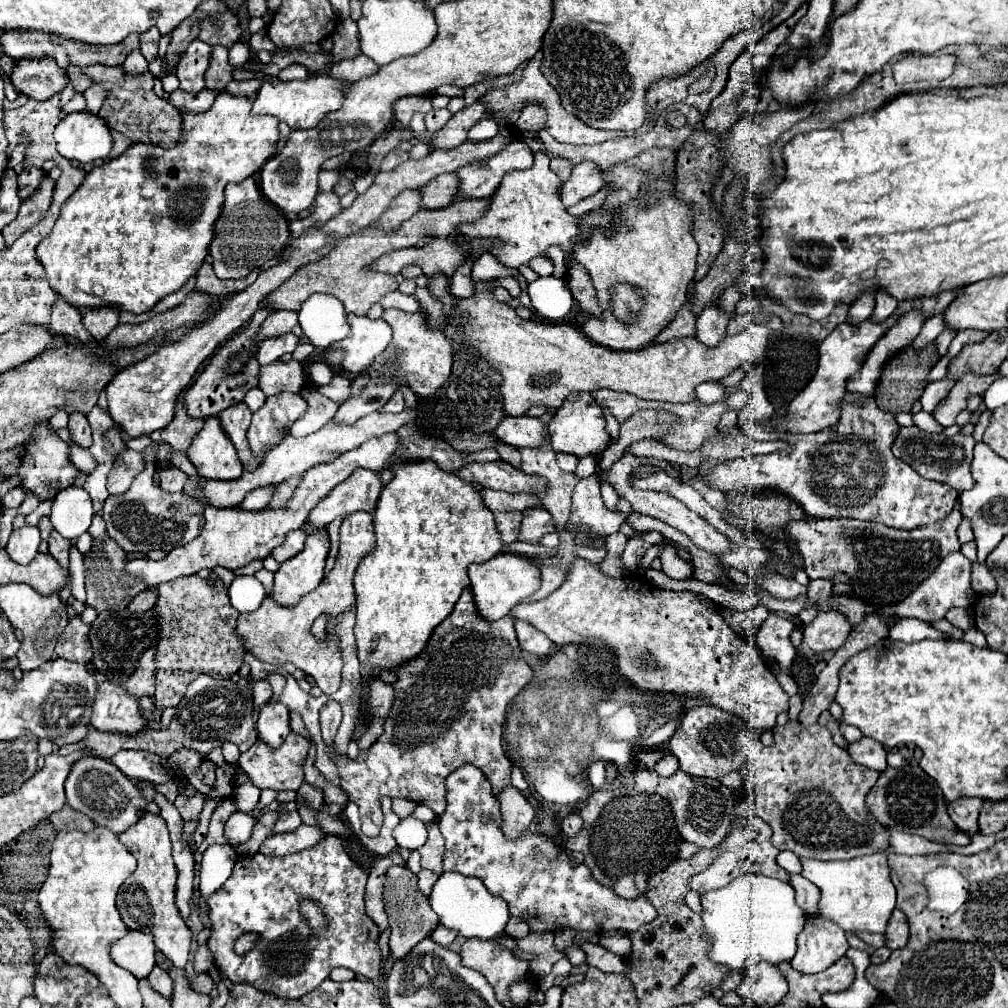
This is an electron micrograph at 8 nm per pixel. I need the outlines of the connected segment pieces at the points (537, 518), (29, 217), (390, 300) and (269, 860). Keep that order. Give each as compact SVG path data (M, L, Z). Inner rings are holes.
M531 508L523 512L523 520L521 522L518 541L530 544L538 544L539 540L545 534L553 533L557 530L553 516L543 510L543 508Z
M49 174L43 176L39 188L29 196L29 200L21 202L21 208L19 208L19 216L9 224L5 226L1 232L5 236L5 244L11 246L23 232L27 232L29 228L33 228L47 212L49 204L51 204L51 196L53 196L53 188L55 188L55 182Z
M399 290L383 296L379 302L381 302L383 308L399 308L399 310L405 310L405 312L419 312L421 310L417 296L411 296L411 294L407 296Z
M333 834L325 836L317 846L301 850L297 854L263 856L261 852L257 852L251 856L237 858L233 874L207 900L209 920L211 920L211 938L207 944L213 952L217 968L231 982L249 982L281 998L301 998L303 994L315 990L337 966L349 968L357 976L363 976L367 980L379 978L383 974L383 954L379 948L381 930L365 914L365 904L363 904L365 882L367 882L367 872L347 856L341 838ZM301 898L313 898L321 906L325 906L329 928L317 940L315 938L309 940L309 926L299 924L297 902ZM237 928L241 932L259 932L261 936L257 946L241 956L233 950L233 940L239 936Z

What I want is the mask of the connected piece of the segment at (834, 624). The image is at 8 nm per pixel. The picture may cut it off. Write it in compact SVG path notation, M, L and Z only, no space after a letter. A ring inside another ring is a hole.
M839 610L821 612L809 626L803 628L803 642L799 646L801 656L817 656L825 650L837 650L851 632L847 614Z

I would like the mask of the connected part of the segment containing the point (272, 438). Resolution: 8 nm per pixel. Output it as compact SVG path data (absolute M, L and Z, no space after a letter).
M279 392L277 396L267 396L265 404L253 412L253 422L247 432L247 440L253 452L263 452L267 446L281 442L281 430L291 428L291 424L305 412L305 400L295 392Z

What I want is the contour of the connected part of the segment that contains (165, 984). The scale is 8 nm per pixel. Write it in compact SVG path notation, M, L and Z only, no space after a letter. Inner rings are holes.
M155 966L153 972L149 974L149 982L151 982L151 986L155 986L157 992L161 992L161 996L165 996L165 998L171 996L171 978L159 966Z

